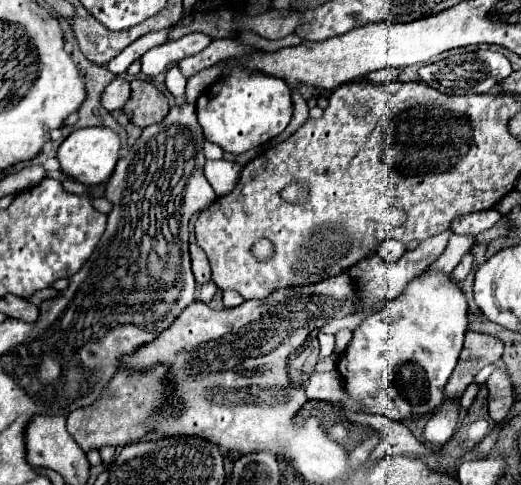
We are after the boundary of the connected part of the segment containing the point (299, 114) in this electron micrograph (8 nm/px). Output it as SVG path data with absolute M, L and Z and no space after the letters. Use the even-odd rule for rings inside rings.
M292 85L292 105L294 105L294 113L292 113L292 121L288 123L288 127L284 129L284 133L280 133L274 141L272 141L272 145L276 145L276 143L280 143L280 141L284 141L288 135L292 135L306 119L308 119L308 105L306 105L306 99L302 97L302 93L298 91L298 87L296 85Z

